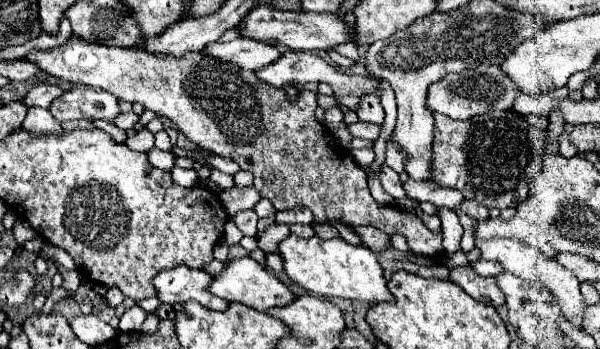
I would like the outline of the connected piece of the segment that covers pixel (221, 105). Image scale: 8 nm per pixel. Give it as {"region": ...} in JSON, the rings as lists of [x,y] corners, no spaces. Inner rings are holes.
{"region":[[[74,33],[70,39],[54,49],[32,49],[24,61],[38,65],[40,71],[54,75],[64,81],[72,81],[76,85],[88,85],[94,89],[108,91],[118,99],[126,99],[130,103],[138,101],[146,109],[156,115],[168,117],[178,129],[200,149],[232,159],[240,165],[242,171],[250,171],[254,175],[254,187],[262,197],[266,197],[276,211],[286,211],[296,205],[308,207],[314,213],[316,223],[326,221],[342,221],[350,227],[372,225],[380,231],[392,235],[404,235],[410,251],[424,257],[440,257],[442,249],[442,233],[432,233],[416,215],[404,213],[398,207],[378,207],[372,199],[366,185],[366,171],[348,155],[348,151],[338,145],[338,139],[316,121],[316,93],[302,89],[298,101],[288,101],[282,87],[274,87],[256,77],[254,71],[246,71],[234,63],[204,55],[204,53],[186,53],[182,57],[172,55],[156,55],[138,47],[106,47],[98,43],[88,43]],[[232,139],[252,139],[246,143],[234,143]]]}

